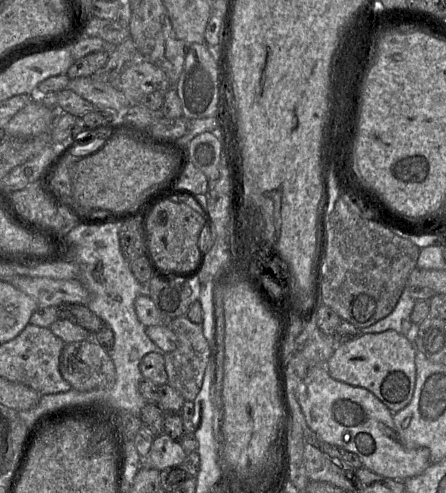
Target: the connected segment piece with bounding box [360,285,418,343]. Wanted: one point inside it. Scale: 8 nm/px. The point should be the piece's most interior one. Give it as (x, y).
(400, 320)

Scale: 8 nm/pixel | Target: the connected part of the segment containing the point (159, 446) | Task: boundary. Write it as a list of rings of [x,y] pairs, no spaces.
[[[163,433],[154,438],[146,457],[141,457],[141,467],[164,470],[165,468],[182,464],[187,453],[179,441]]]

